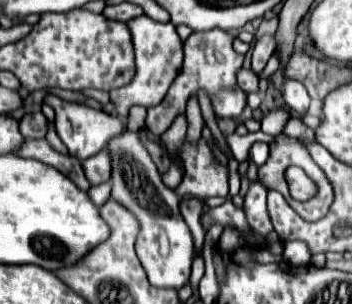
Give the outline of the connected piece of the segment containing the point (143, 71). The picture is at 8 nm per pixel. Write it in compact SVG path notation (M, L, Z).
M139 16L129 20L127 28L131 32L131 40L135 48L135 76L127 86L115 88L109 92L111 104L115 106L115 114L121 120L127 118L131 106L149 108L159 104L159 100L163 100L163 96L167 94L167 88L171 86L171 80L177 76L183 62L183 50L181 50L183 42L177 36L177 30L171 22L163 24L163 22L151 20L149 16Z

